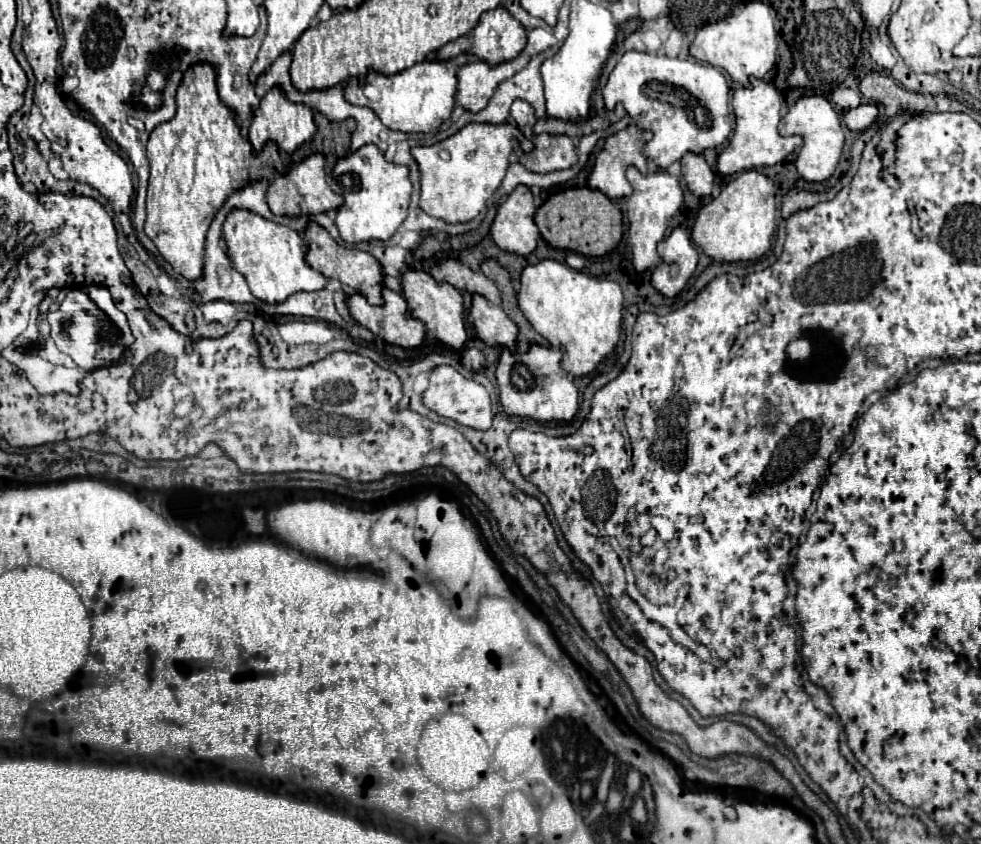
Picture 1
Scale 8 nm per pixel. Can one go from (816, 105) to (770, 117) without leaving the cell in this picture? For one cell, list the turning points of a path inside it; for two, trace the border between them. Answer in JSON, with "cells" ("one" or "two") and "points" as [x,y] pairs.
{"cells":"two","points":[[785,109],[781,118],[781,124],[779,124],[779,134],[782,137],[799,135],[804,139],[804,144],[795,154]]}

